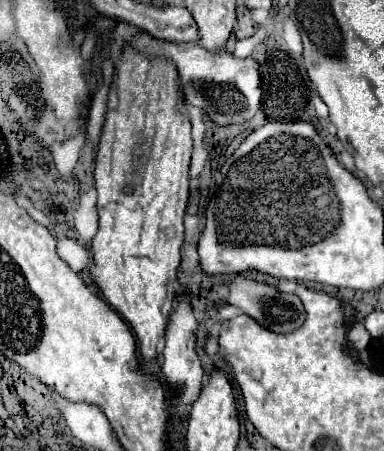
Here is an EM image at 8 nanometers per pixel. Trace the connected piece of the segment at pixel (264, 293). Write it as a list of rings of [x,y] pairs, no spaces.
[[[236,277],[234,281],[230,281],[228,289],[230,289],[230,295],[228,295],[226,301],[230,305],[240,307],[242,313],[250,315],[252,319],[256,319],[262,327],[268,327],[270,331],[288,333],[288,331],[294,331],[296,327],[300,327],[304,323],[304,307],[302,307],[302,301],[296,295],[282,293],[272,285],[250,281],[250,279],[244,279],[244,277]]]

